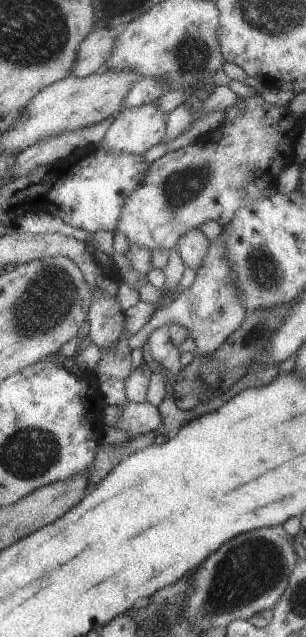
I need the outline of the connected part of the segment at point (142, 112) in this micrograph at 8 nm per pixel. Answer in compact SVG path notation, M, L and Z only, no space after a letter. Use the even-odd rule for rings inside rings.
M153 102L132 108L121 108L112 116L107 133L99 145L105 151L129 152L142 155L153 145L164 141L167 114Z

